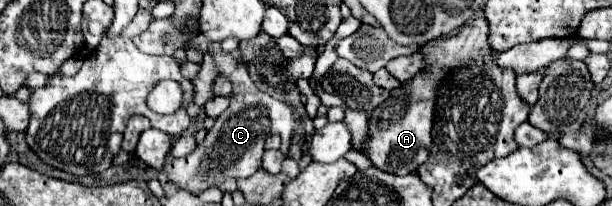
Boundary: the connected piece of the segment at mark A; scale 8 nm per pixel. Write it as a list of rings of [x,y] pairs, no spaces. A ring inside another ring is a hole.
[[[474,19],[468,21],[456,35],[430,41],[418,49],[424,57],[424,71],[412,77],[408,83],[402,83],[398,89],[390,91],[390,97],[378,105],[370,117],[370,135],[372,149],[368,149],[368,159],[382,171],[408,175],[416,173],[416,169],[430,157],[432,147],[432,125],[434,125],[434,109],[442,83],[450,75],[450,71],[458,67],[466,67],[470,63],[488,63],[494,59],[496,51],[488,41],[488,21]]]

